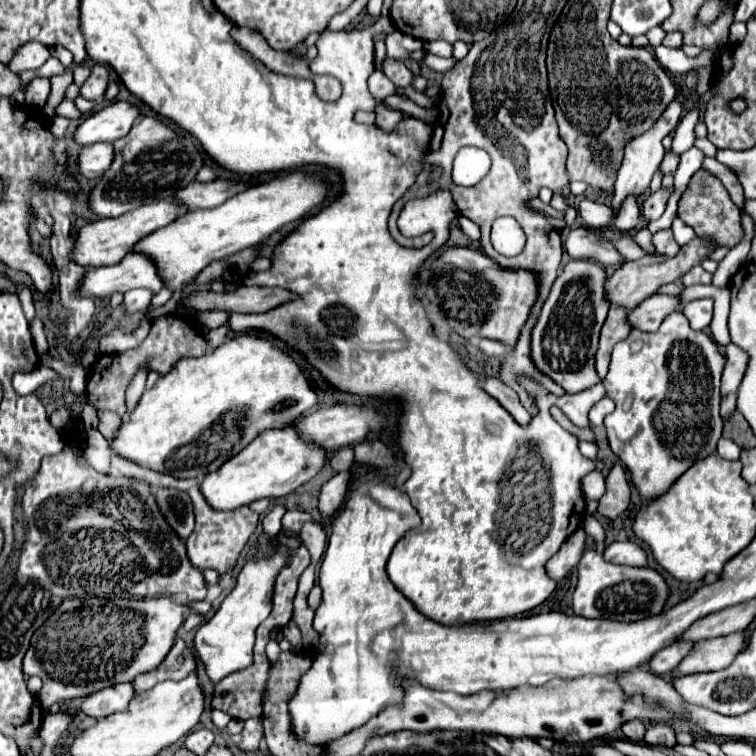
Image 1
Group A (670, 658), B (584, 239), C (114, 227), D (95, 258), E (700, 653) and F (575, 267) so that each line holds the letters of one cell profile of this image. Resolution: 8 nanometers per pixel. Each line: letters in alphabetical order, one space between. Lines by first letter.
A
B
C D
E
F

